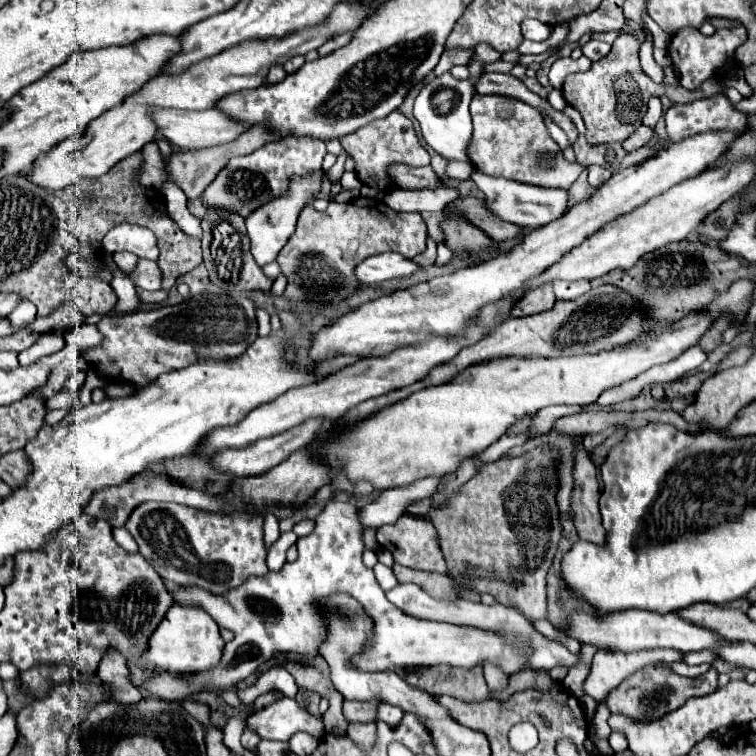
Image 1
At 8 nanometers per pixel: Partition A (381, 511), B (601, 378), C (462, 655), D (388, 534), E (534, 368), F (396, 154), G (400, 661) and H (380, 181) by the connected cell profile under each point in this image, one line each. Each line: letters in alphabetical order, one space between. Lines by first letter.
A
B E
C G
D
F H

